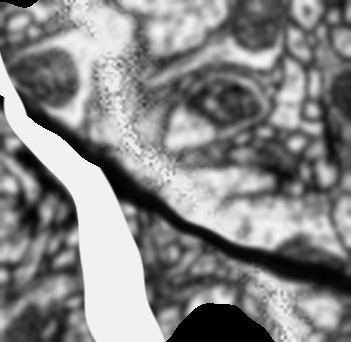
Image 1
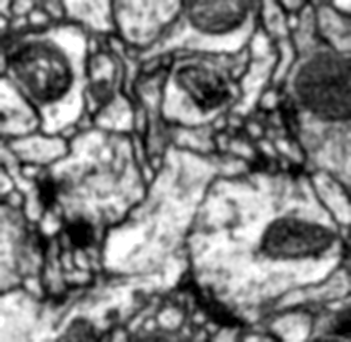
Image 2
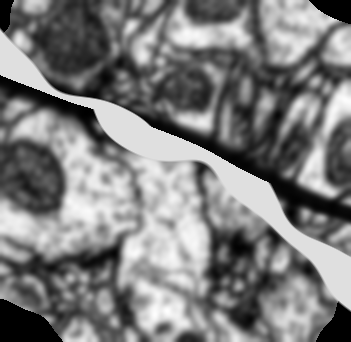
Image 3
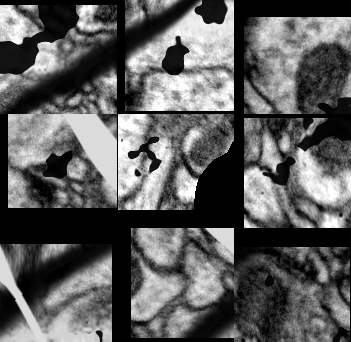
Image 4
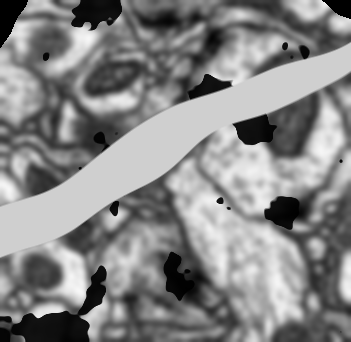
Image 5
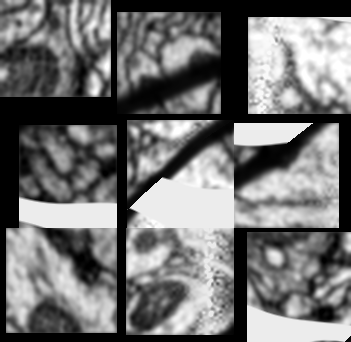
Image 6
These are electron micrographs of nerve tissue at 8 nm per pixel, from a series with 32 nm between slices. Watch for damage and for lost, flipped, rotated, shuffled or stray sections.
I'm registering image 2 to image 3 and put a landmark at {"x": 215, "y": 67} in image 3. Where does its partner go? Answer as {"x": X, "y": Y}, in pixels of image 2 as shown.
{"x": 188, "y": 59}

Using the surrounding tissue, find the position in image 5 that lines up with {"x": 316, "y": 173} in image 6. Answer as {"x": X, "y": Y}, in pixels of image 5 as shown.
{"x": 296, "y": 177}

